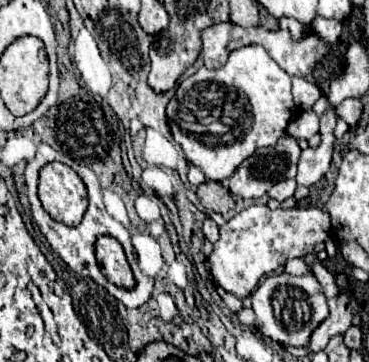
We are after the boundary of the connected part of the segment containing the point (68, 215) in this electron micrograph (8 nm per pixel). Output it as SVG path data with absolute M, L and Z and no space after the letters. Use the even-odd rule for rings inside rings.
M59 161L47 163L41 169L39 199L43 209L65 225L77 225L87 209L87 191L81 177Z

